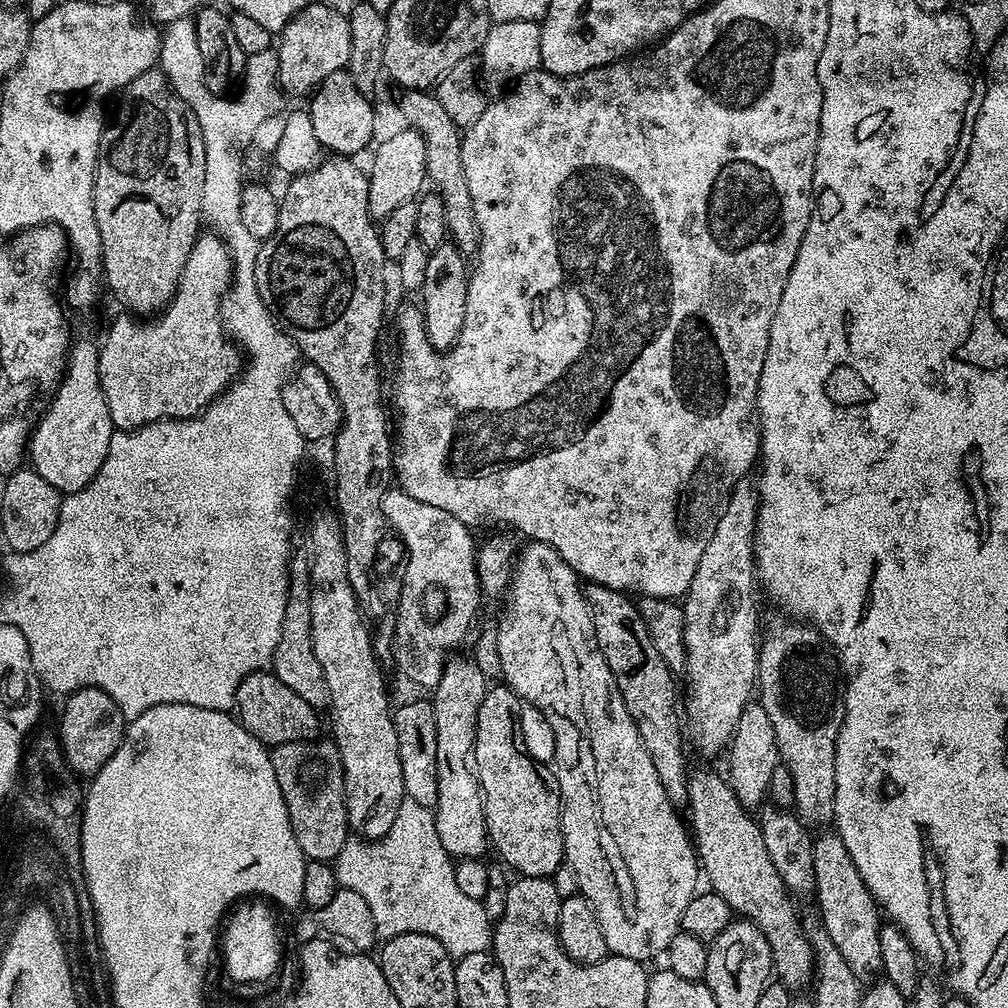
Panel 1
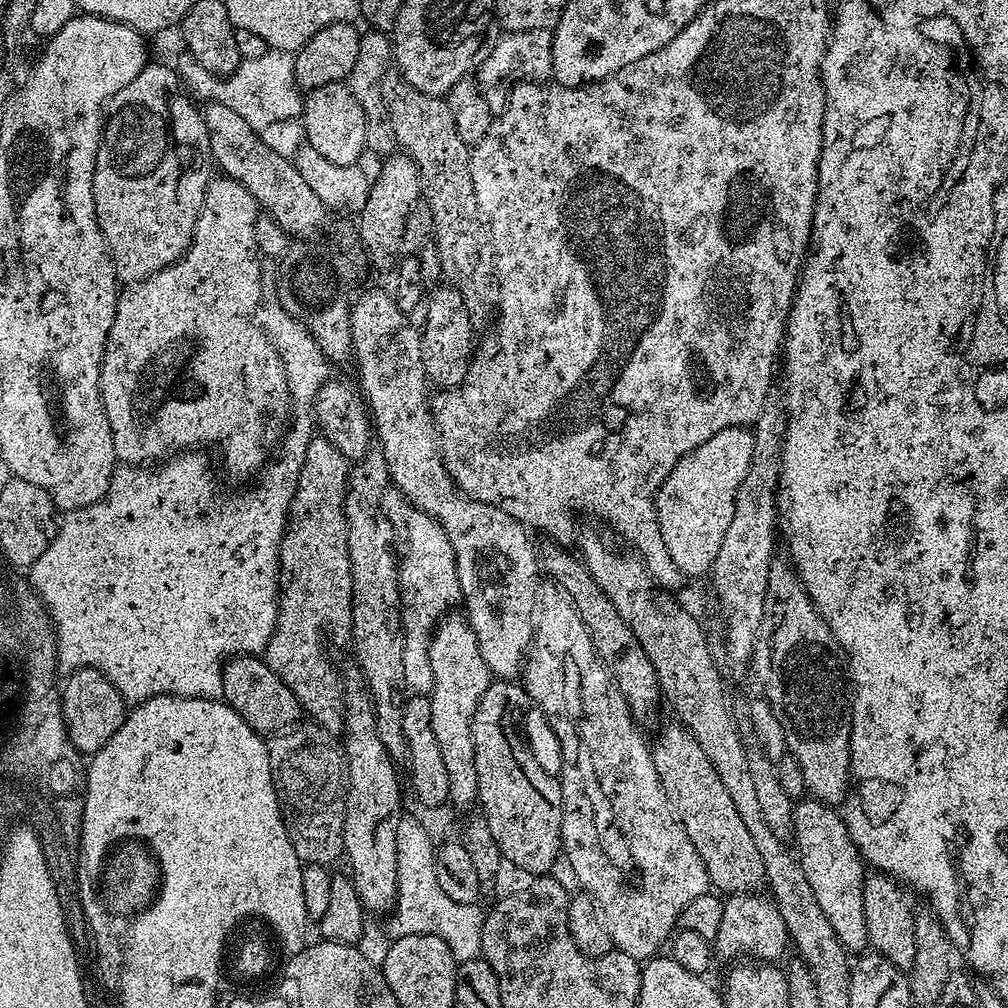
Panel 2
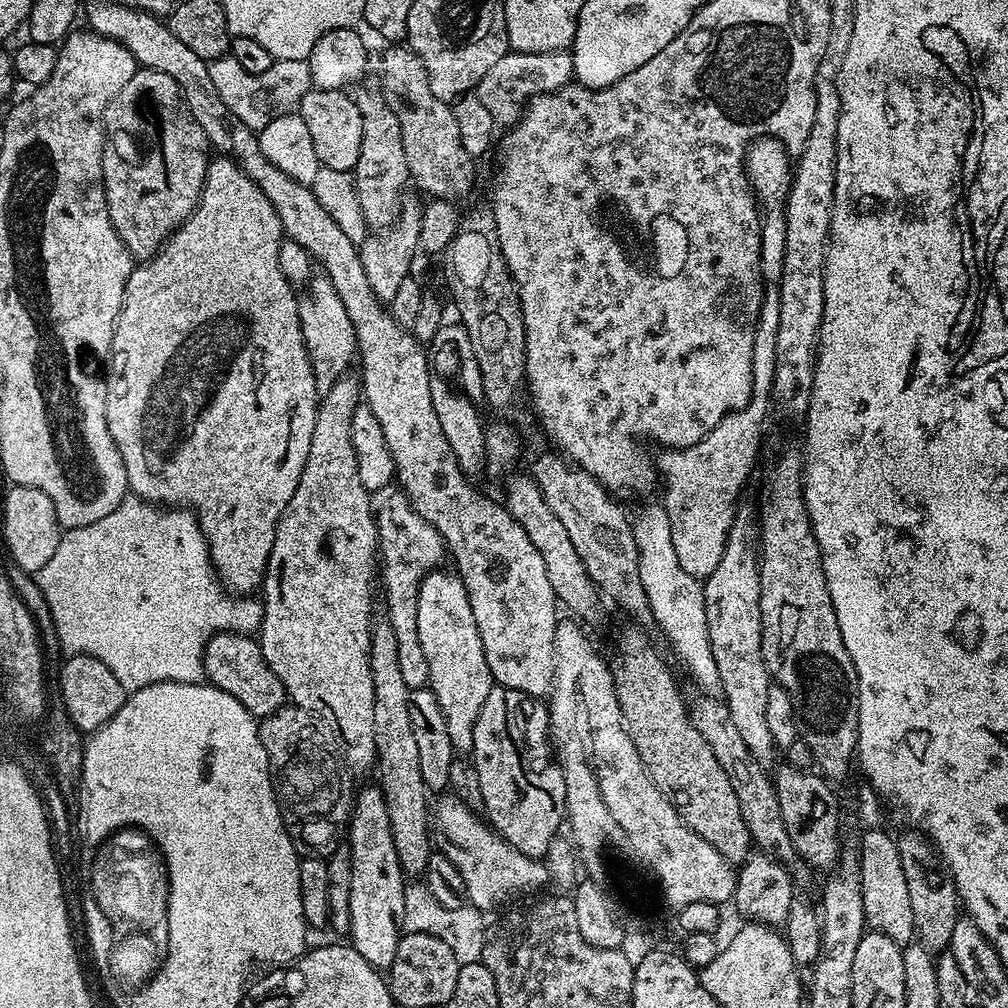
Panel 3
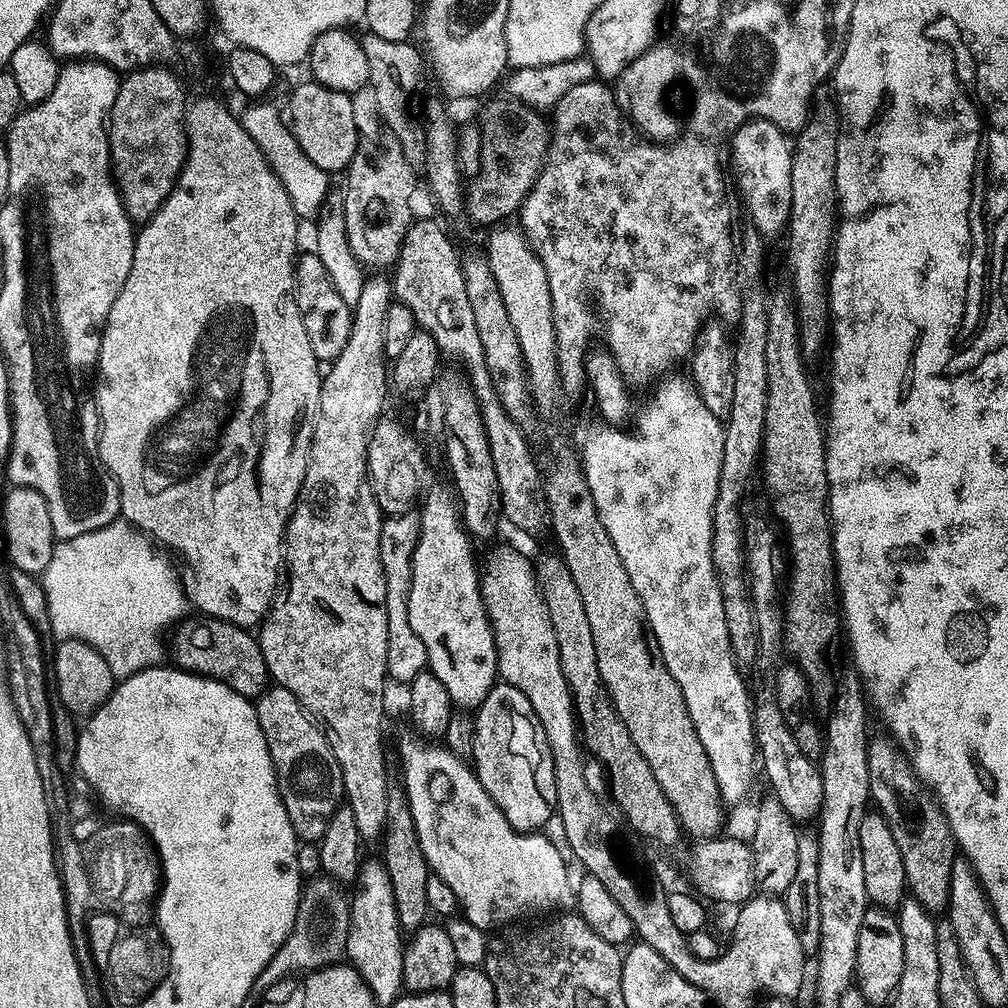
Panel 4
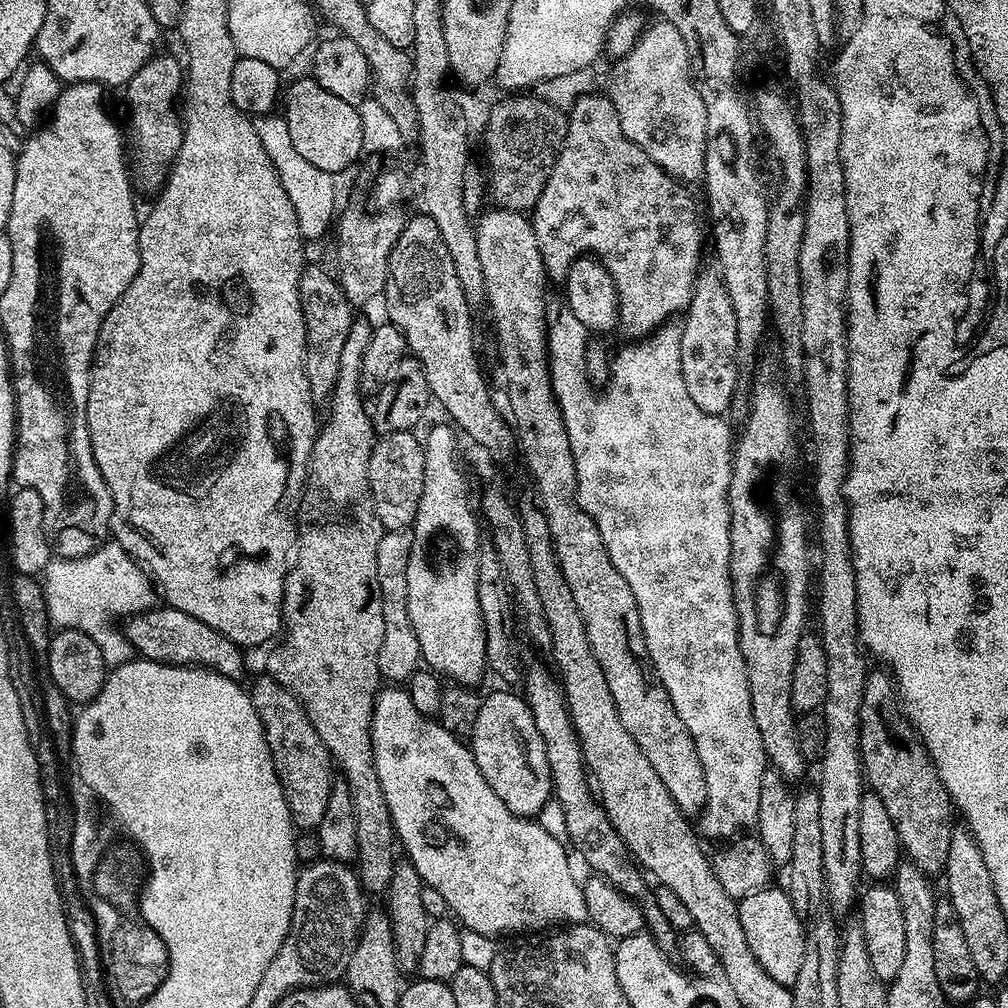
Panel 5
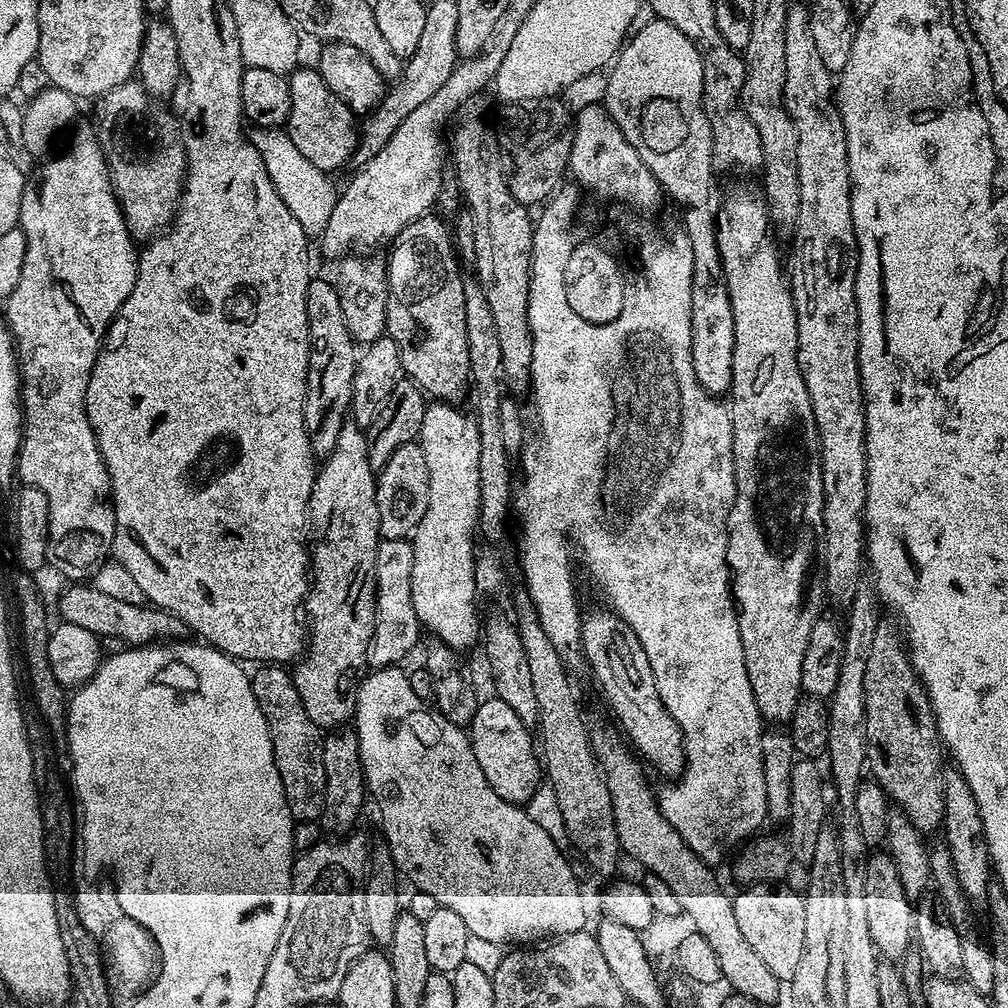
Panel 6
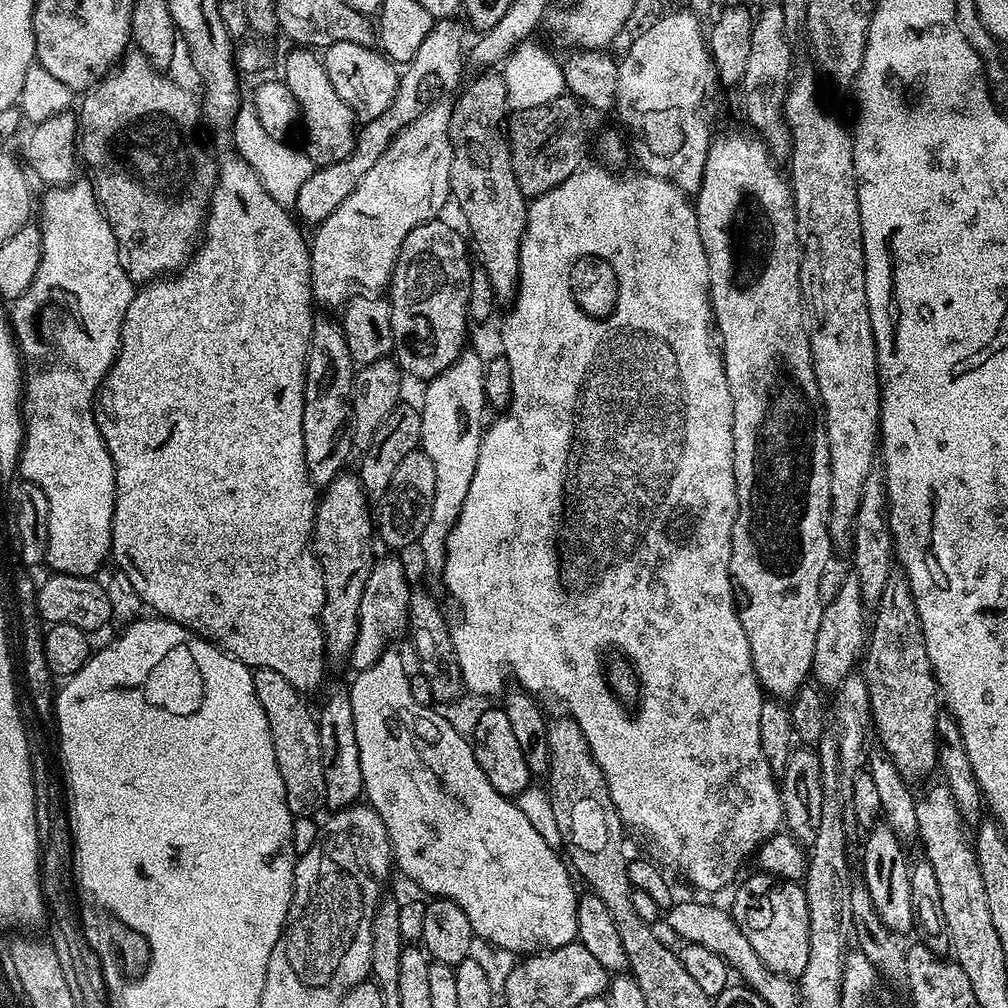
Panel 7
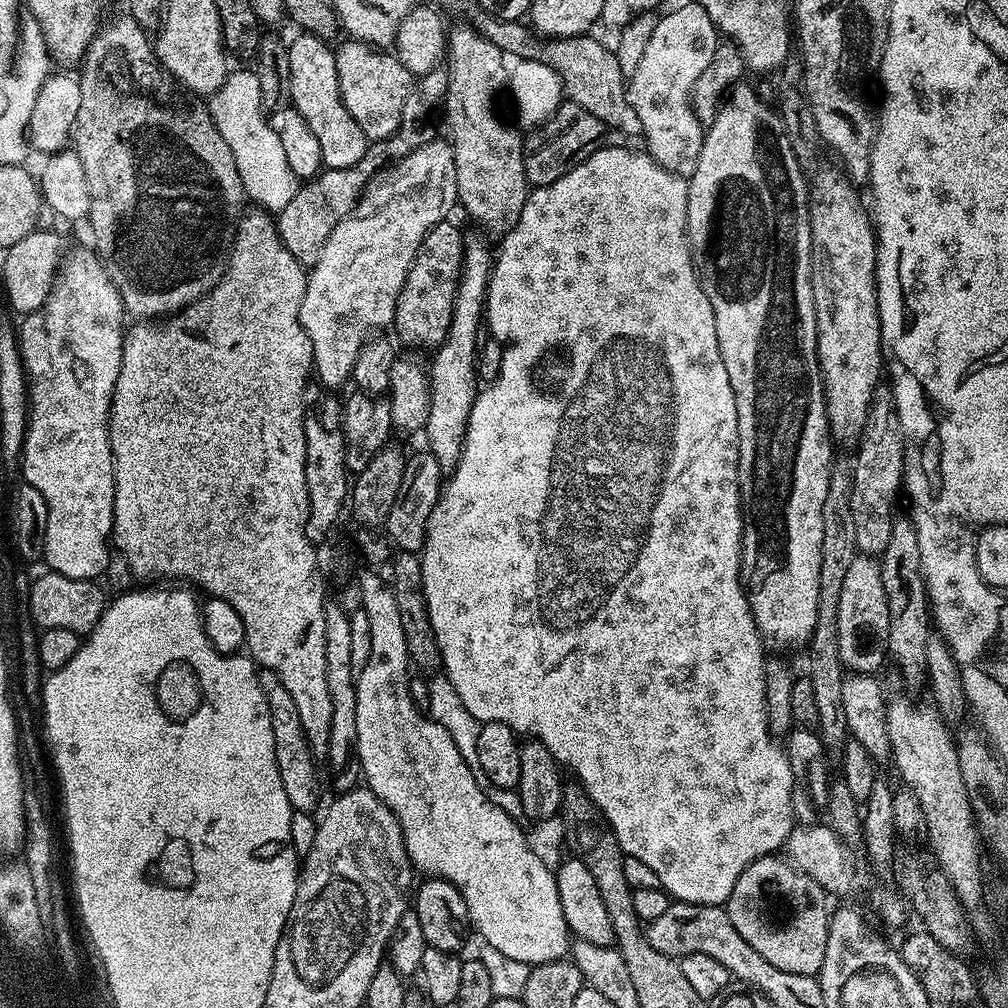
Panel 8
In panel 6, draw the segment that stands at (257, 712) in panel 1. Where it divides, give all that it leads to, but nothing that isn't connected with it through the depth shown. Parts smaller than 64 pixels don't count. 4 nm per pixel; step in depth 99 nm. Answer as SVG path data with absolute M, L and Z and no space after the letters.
M72 582L69 588L60 596L60 617L66 624L82 626L82 630L90 630L95 636L111 638L124 646L147 646L157 642L180 642L189 635L190 629L185 626L174 614L164 611L163 608L145 606L143 603L131 604L118 598L110 598L110 594L102 594L95 586L88 582Z

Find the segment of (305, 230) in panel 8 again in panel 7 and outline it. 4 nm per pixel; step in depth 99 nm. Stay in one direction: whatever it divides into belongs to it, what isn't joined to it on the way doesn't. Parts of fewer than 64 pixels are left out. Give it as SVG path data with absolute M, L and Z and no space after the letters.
M440 18L433 23L430 34L426 34L418 54L400 72L400 85L396 87L396 93L386 114L367 121L359 129L354 150L349 156L342 158L342 162L317 167L310 174L310 178L306 178L306 183L298 192L294 205L295 215L305 225L308 223L312 224L311 226L319 226L327 216L334 214L334 210L338 210L338 206L342 206L342 202L346 202L346 198L354 194L354 186L358 186L358 182L366 178L370 166L374 166L374 162L378 162L378 158L386 154L386 150L394 140L423 115L431 104L447 97L449 95L447 92L457 91L465 79L466 44L464 48L464 32L455 24L456 22L452 18Z

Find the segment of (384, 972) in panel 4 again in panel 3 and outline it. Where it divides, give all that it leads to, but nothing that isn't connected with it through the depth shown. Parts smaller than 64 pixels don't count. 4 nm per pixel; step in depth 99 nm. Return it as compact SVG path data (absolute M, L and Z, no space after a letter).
M379 787L364 788L355 793L352 815L346 829L346 846L352 859L352 881L350 882L350 946L378 970L392 967L396 947L404 927L404 889L406 873L398 862L398 850L394 850L394 834L390 832L390 814L386 812L386 798Z

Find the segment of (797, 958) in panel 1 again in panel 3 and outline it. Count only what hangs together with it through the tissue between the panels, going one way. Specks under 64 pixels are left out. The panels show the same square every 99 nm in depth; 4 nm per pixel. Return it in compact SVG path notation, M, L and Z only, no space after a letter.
M632 627L636 628L621 630L616 640L616 657L610 660L626 734L630 734L630 742L634 742L638 758L642 758L648 768L654 786L658 786L664 797L680 810L686 826L690 826L698 838L706 838L729 864L739 866L748 859L753 843L746 822L742 822L734 786L730 786L726 770L718 766L718 758L714 758L714 750L710 750L706 738L698 734L689 701L684 701L671 670L640 629L643 627Z

